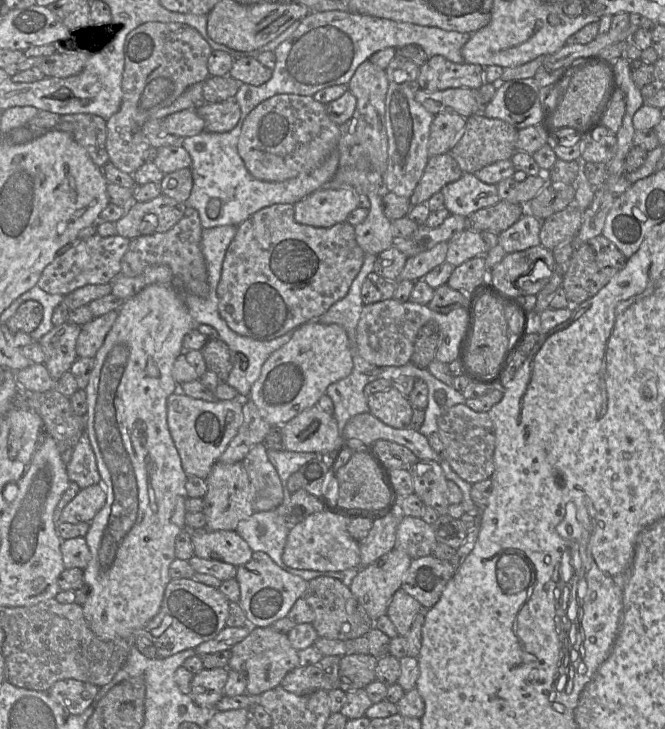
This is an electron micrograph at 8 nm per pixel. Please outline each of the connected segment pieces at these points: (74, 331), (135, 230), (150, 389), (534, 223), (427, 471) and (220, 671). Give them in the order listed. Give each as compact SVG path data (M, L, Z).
M65 322L54 326L38 343L45 355L44 365L51 378L57 382L78 358L76 343L81 326Z
M160 196L146 202L132 202L127 213L115 222L117 234L128 239L170 230L184 216L185 202Z
M151 284L135 296L124 301L118 310L118 317L107 334L103 345L95 356L95 366L91 373L88 385L85 388L87 395L87 413L85 415L85 433L89 437L93 449L97 469L101 476L106 491L106 501L103 508L90 521L90 527L85 535L85 540L90 551L90 560L83 570L83 579L90 587L88 599L83 604L84 617L93 631L101 640L110 641L124 638L143 627L159 612L169 577L169 567L175 557L175 540L185 527L186 501L188 495L185 488L187 475L185 474L180 456L174 445L167 424L167 399L175 393L179 384L173 378L173 366L177 357L184 353L183 339L186 334L196 329L196 324L191 317L179 293L170 285Z
M526 211L515 224L499 234L499 245L507 254L540 245L542 221Z
M418 459L411 467L410 473L414 485L414 493L426 505L438 514L448 513L447 478L440 464L429 459Z
M228 668L202 669L192 679L190 692L192 700L203 708L215 708L224 696L227 677Z

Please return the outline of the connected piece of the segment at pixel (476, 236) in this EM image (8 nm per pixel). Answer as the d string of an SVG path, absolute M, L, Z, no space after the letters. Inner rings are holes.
M463 230L448 242L446 262L456 267L477 256L485 256L488 252L480 232Z

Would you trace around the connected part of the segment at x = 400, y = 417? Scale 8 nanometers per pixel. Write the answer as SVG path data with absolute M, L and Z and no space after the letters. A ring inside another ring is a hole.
M393 386L367 397L369 412L388 426L397 429L410 428L413 406L408 397Z

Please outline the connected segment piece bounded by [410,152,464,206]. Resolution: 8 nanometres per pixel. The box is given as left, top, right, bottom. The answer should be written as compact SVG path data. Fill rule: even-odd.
M450 152L430 156L410 197L411 206L427 203L432 195L441 191L446 184L458 180L463 173Z

